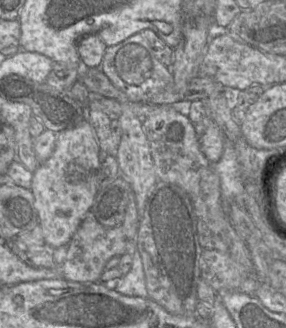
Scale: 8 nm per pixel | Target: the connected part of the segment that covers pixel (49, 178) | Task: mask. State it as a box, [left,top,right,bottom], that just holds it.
[30,119,100,249]

